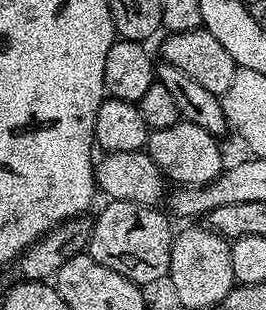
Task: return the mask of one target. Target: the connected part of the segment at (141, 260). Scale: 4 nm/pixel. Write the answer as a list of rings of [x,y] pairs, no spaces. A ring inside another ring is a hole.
[[[114,199],[106,204],[92,220],[87,254],[99,265],[107,265],[107,269],[115,269],[115,273],[123,273],[123,277],[136,283],[148,285],[160,279],[162,282],[169,273],[175,234],[174,228],[169,228],[170,216],[157,207],[135,205],[131,201]]]

